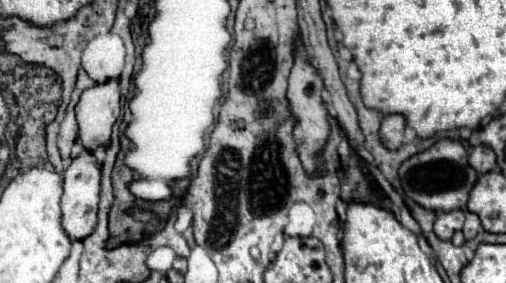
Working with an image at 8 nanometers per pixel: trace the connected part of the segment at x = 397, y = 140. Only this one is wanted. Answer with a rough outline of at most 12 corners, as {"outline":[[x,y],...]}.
{"outline":[[383,116],[379,138],[387,150],[403,144],[405,118]]}

